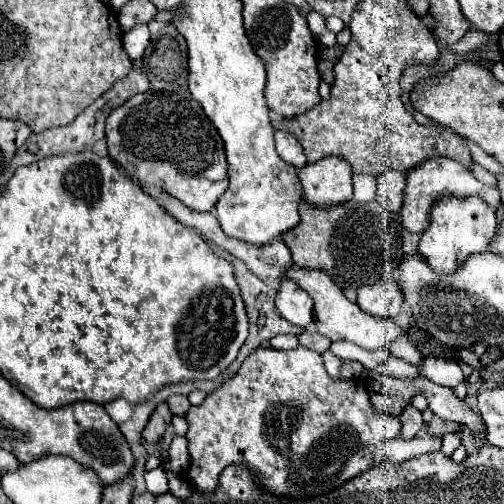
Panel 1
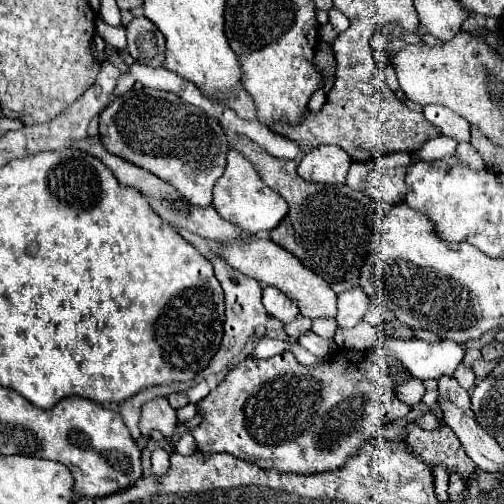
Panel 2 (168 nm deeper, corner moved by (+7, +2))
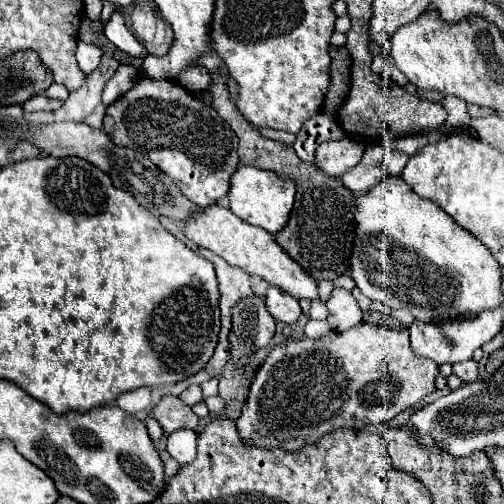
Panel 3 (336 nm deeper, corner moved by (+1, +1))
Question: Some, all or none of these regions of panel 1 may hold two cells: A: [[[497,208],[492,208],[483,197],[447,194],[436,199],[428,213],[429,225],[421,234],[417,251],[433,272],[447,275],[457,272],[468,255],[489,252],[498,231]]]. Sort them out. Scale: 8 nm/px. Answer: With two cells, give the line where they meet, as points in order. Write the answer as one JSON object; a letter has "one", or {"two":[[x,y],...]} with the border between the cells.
{"A":"one"}

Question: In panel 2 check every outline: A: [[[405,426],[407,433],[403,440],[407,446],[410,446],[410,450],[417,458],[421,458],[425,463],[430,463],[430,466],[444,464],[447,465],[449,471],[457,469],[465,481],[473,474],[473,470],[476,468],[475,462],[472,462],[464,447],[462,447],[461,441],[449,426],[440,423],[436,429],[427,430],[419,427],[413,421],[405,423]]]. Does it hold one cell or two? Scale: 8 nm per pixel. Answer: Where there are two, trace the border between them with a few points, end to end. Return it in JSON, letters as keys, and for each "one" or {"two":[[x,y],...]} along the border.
{"A":"one"}

